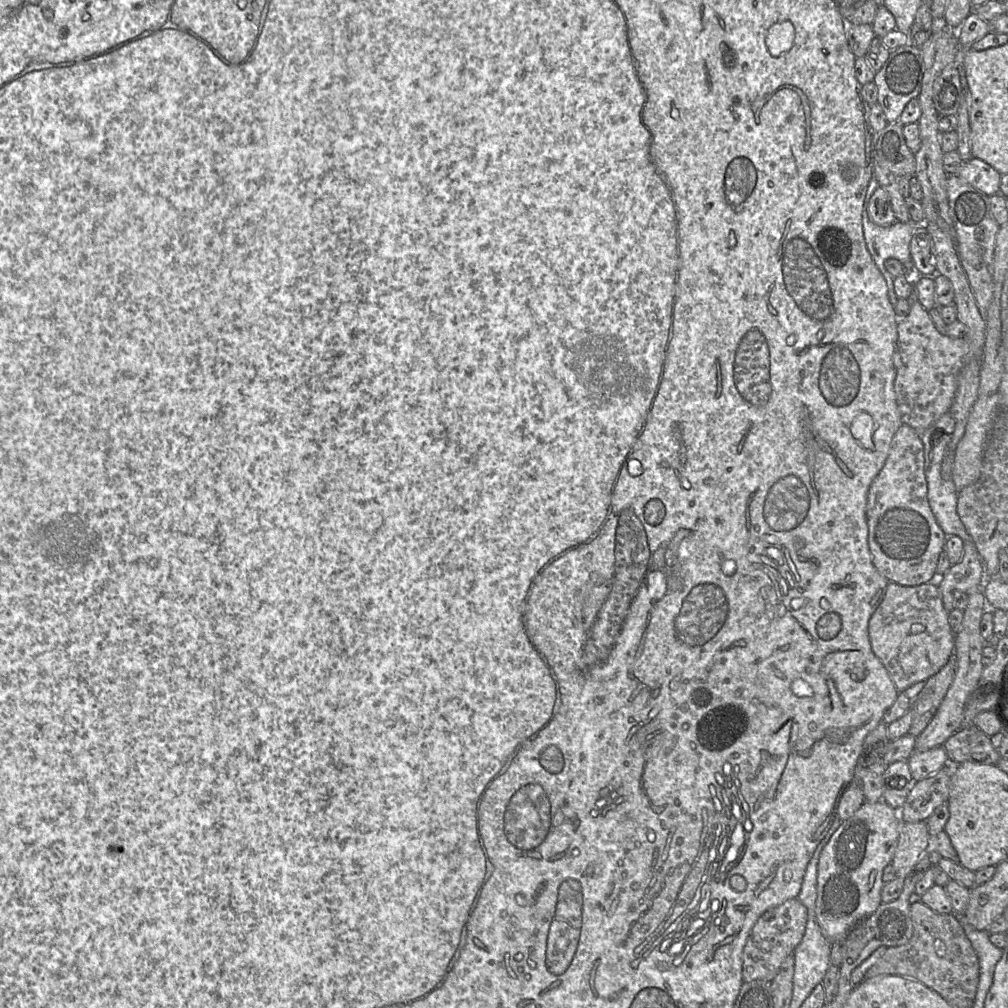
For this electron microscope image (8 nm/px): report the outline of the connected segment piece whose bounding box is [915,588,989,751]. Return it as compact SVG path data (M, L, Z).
M982 588L968 594L968 604L964 609L961 629L955 634L955 675L945 697L927 727L916 737L915 751L926 751L943 746L945 741L963 727L965 705L976 688L982 675L982 650L985 640L980 633L980 624L984 611L989 608Z

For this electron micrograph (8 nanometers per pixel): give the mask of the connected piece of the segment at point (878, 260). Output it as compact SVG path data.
M873 175L869 182L863 204L863 233L867 249L885 278L888 287L888 297L894 309L899 298L894 291L893 276L885 268L885 261L888 258L895 258L903 264L905 270L911 277L917 276L913 270L910 242L914 230L919 224L913 220L909 220L906 223L896 221L888 226L880 226L872 222L868 215L868 204L878 186L878 181Z

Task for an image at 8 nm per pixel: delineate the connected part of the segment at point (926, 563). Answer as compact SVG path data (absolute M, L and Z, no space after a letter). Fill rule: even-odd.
M906 424L895 433L886 462L869 488L866 517L872 561L888 581L916 586L939 578L936 566L947 536L928 502L921 433Z

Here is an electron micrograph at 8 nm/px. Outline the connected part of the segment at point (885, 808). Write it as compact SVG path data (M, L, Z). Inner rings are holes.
M865 801L850 818L842 821L822 850L818 862L815 912L822 934L830 943L835 939L846 937L858 923L871 915L882 903L883 870L892 861L902 822L899 810L893 809L885 801Z

